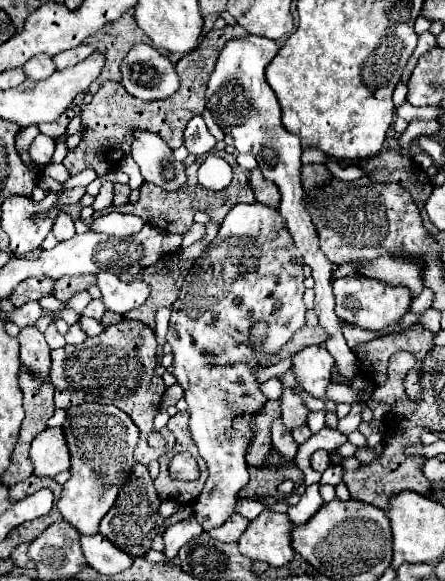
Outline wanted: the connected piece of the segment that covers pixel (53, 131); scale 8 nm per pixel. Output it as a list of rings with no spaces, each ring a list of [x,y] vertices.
[[[69,108],[69,110],[65,110],[65,112],[59,116],[59,120],[49,122],[49,124],[41,124],[39,130],[41,130],[41,134],[45,134],[45,136],[49,136],[49,138],[59,138],[59,136],[65,132],[65,128],[67,128],[67,124],[69,124],[69,120],[71,120],[73,116],[75,116],[75,112],[73,112],[73,108]]]

